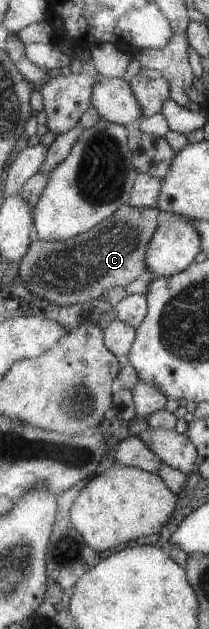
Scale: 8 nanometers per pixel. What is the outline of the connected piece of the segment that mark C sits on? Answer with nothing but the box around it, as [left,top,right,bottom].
[21,203,165,305]

